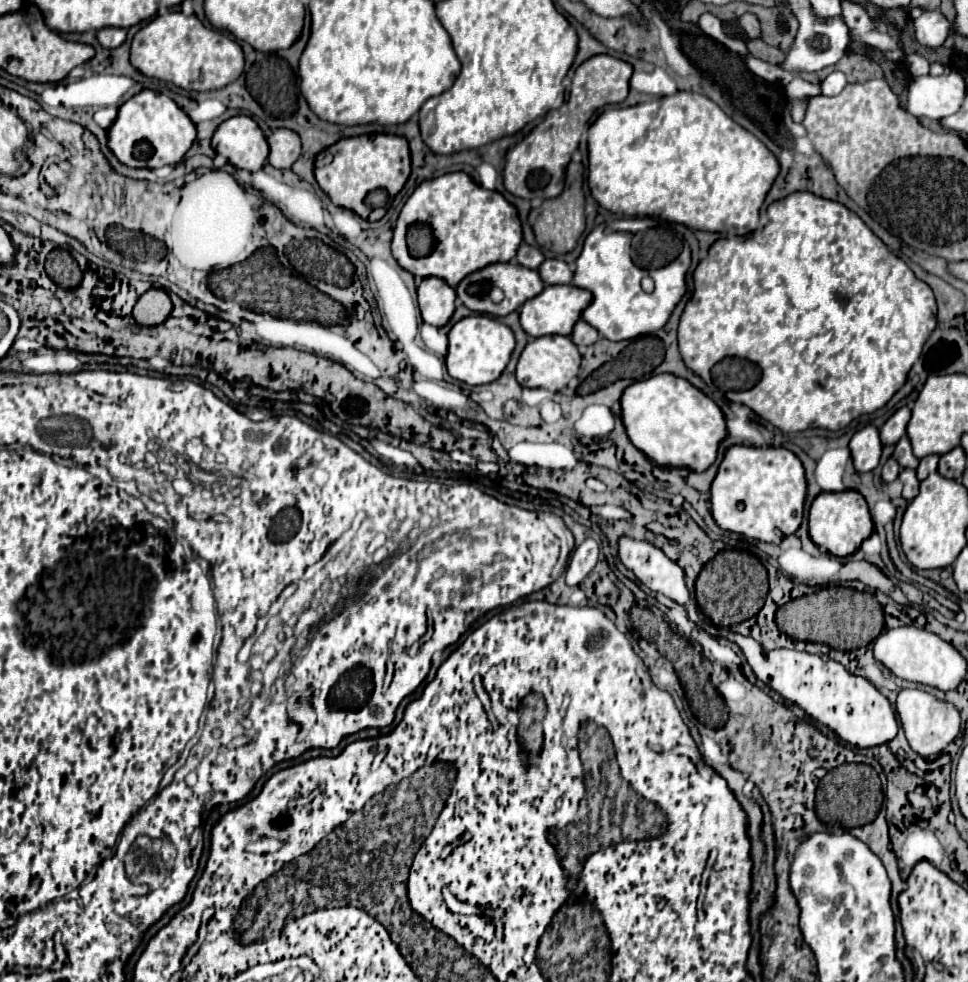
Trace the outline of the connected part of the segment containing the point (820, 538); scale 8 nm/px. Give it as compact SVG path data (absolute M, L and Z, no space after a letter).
M842 490L842 492L820 492L808 516L808 532L816 546L824 546L834 556L850 556L862 540L872 534L872 518L868 512L868 504L864 496L856 490Z

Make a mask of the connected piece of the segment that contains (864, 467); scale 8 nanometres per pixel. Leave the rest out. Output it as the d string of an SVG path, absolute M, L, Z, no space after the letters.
M864 426L850 440L850 452L856 472L870 472L878 466L882 444L878 438L878 430L874 426Z

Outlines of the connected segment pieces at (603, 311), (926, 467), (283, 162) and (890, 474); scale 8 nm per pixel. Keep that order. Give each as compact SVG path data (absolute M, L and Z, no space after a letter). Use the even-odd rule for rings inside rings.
M618 218L604 222L586 236L576 260L572 284L592 292L592 302L582 318L608 340L628 340L660 330L686 292L688 268L690 246L664 220ZM644 276L654 280L654 292L650 294L640 286Z
M926 456L920 460L920 466L918 466L918 480L924 480L930 472L934 472L938 466L938 456Z
M276 128L268 136L270 156L268 162L274 168L290 168L300 158L300 136L290 128Z
M888 458L888 462L882 466L882 480L884 482L892 482L892 480L898 478L898 474L900 474L898 462L894 458Z

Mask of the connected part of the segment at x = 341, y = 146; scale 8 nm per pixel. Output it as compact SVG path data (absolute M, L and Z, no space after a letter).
M362 134L362 136L342 138L338 140L338 144L332 144L326 152L330 152L332 162L324 166L316 166L314 170L320 188L330 196L330 200L336 206L348 208L362 218L370 216L370 210L364 204L364 196L370 190L384 188L388 196L394 198L410 176L410 150L408 150L408 140L404 136Z

